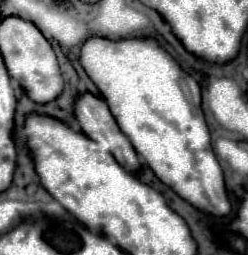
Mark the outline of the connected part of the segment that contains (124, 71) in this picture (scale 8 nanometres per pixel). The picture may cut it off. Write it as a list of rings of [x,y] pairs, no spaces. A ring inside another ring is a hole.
[[[90,37],[82,45],[80,65],[100,89],[122,133],[164,185],[214,217],[232,211],[200,107],[200,87],[154,39],[108,41]]]

